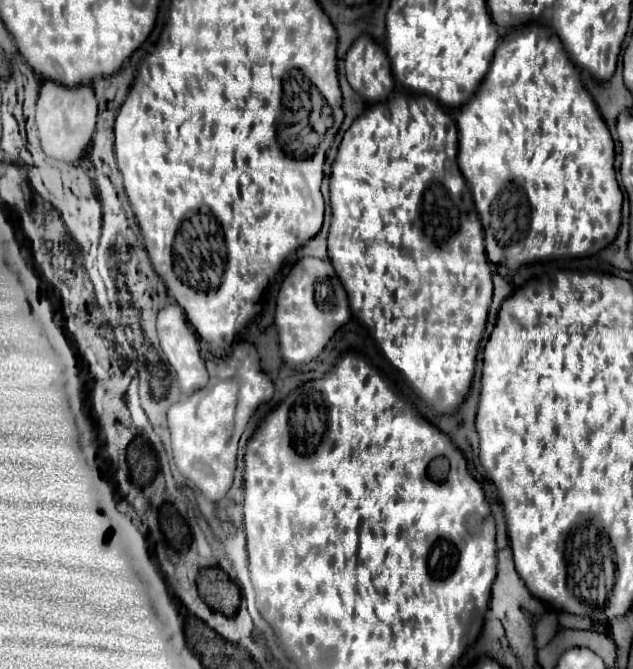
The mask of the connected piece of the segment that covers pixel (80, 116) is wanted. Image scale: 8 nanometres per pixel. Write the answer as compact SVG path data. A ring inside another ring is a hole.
M43 82L39 100L37 100L37 116L35 116L37 132L41 148L47 156L59 158L65 162L81 160L91 144L91 136L97 124L97 100L91 92L91 86L75 86L67 88L57 82Z

